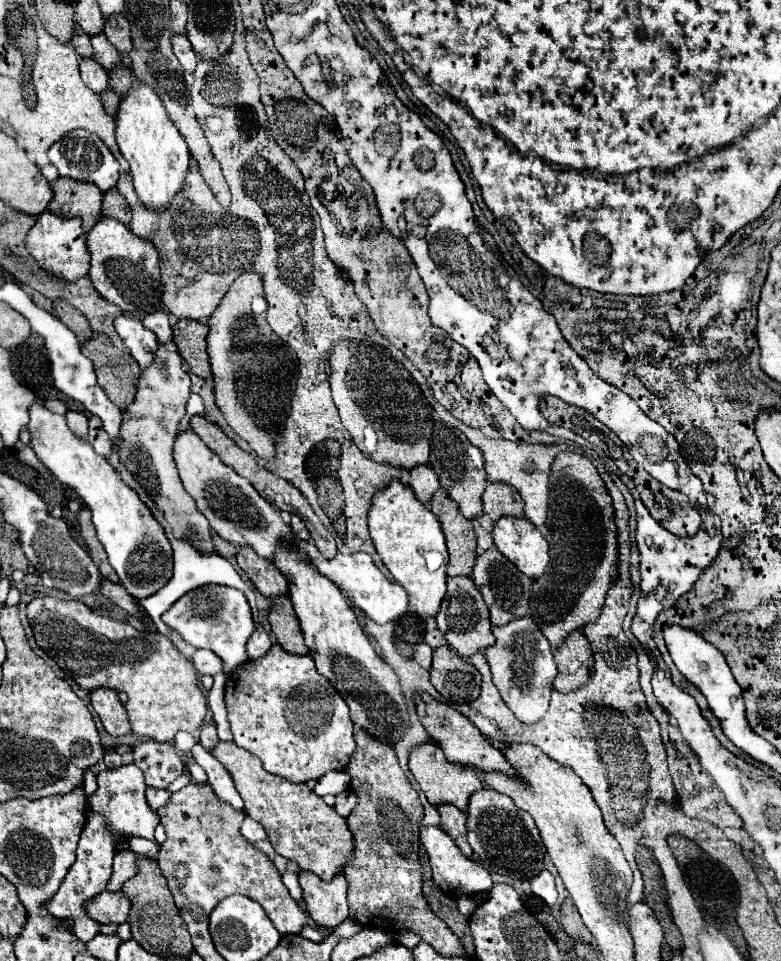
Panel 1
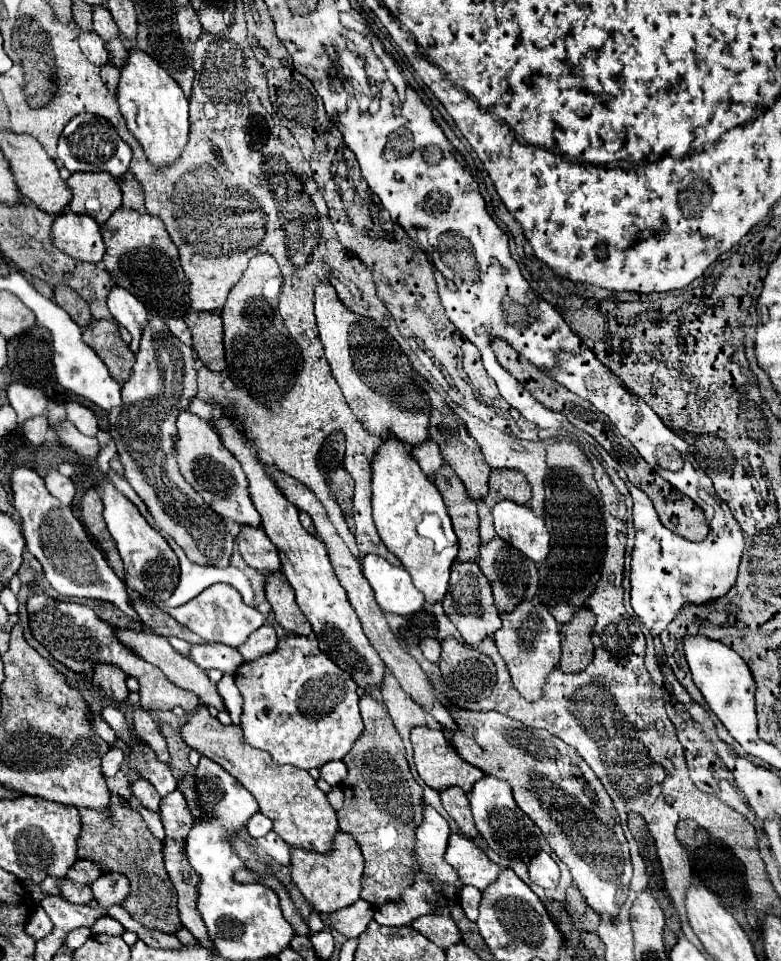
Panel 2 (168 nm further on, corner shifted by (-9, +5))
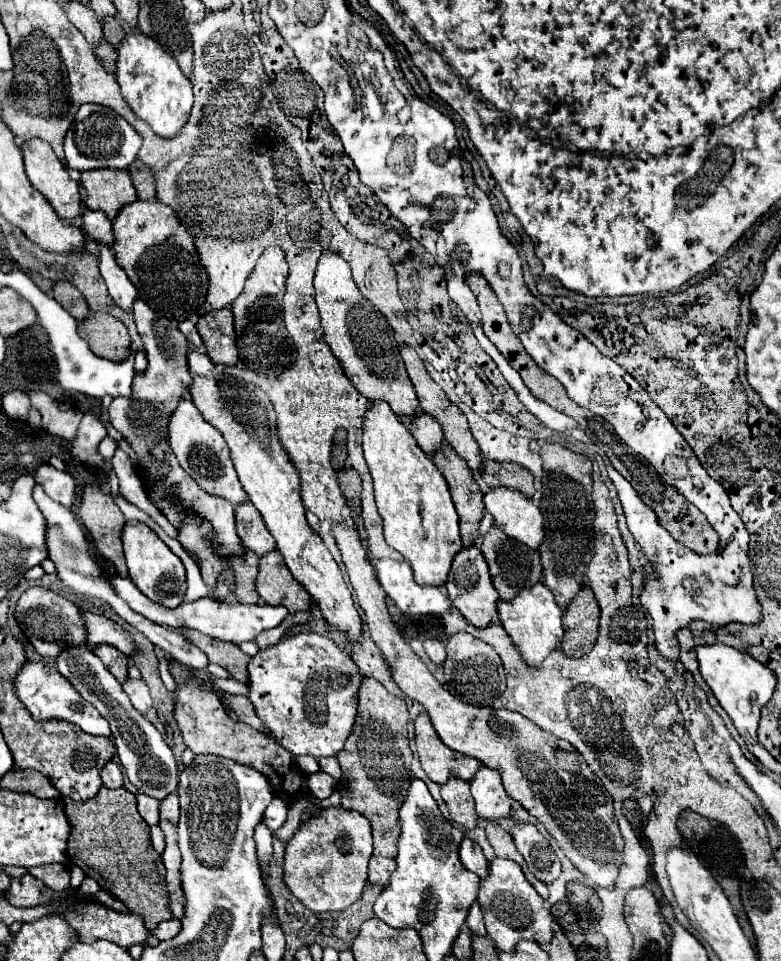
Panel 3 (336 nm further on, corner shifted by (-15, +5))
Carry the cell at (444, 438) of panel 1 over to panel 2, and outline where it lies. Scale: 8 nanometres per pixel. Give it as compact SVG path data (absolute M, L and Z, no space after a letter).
M423 380L423 384L427 386L429 404L431 404L429 438L439 444L441 454L443 454L443 460L445 460L445 462L457 472L457 476L463 480L463 484L465 484L465 488L467 488L467 494L469 494L473 500L485 498L485 494L487 494L487 480L489 480L491 468L487 466L483 454L481 454L479 444L469 436L469 432L467 432L467 428L465 428L465 422L463 422L455 412L451 412L451 408L447 406L447 402L445 402L425 380Z

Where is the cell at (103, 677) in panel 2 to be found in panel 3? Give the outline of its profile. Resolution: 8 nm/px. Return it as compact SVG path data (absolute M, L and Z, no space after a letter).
M99 644L93 648L95 650L95 656L99 656L99 660L105 664L105 668L123 684L129 676L127 676L127 656L119 650L115 650L113 646L107 646L107 644Z

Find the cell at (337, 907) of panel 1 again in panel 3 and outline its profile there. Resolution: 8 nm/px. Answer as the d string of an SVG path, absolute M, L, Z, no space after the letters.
M327 808L319 818L311 818L287 842L285 884L313 912L339 912L361 898L367 884L367 864L371 858L371 826L367 818L353 810Z

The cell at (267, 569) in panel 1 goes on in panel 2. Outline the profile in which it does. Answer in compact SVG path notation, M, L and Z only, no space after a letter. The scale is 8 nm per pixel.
M241 526L241 532L237 536L237 546L239 546L243 560L251 568L259 570L261 574L269 574L269 572L279 570L281 564L279 564L277 548L273 546L273 542L269 542L263 528Z

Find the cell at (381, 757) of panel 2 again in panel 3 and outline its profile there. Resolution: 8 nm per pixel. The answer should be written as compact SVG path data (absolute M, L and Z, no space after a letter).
M363 678L359 688L359 714L355 730L347 740L347 746L337 754L343 776L337 782L337 790L343 796L343 808L363 814L371 822L373 830L373 856L369 862L369 882L387 888L391 874L397 870L397 840L401 834L399 808L403 806L411 774L413 754L407 738L407 706L401 698L389 694L377 680Z

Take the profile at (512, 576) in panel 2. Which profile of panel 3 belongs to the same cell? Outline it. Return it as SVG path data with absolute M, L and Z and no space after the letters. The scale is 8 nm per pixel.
M493 528L481 542L481 552L489 564L489 572L491 572L491 580L493 586L499 592L499 598L509 602L513 600L521 590L535 586L537 582L541 582L541 558L537 550L531 550L529 546L523 546L521 542L515 540L505 540L505 534L499 528Z

